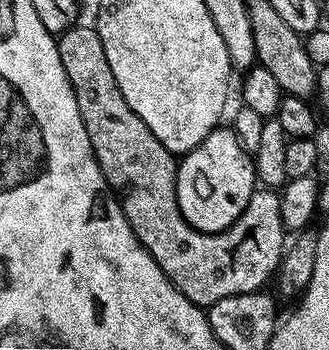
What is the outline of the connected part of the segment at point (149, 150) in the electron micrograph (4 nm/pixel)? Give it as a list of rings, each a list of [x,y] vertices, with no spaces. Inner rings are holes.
[[[76,23],[71,28],[58,34],[57,44],[59,46],[59,54],[61,55],[61,67],[65,67],[65,75],[69,75],[69,83],[73,87],[73,95],[77,95],[77,111],[81,111],[81,123],[85,123],[85,131],[89,131],[89,143],[93,147],[93,155],[97,159],[97,163],[101,167],[101,171],[105,175],[107,185],[111,188],[111,192],[115,194],[115,198],[119,200],[119,206],[123,209],[125,219],[129,223],[129,227],[133,227],[133,231],[137,235],[137,239],[143,244],[149,255],[153,255],[153,259],[161,267],[161,271],[169,280],[177,287],[177,291],[181,291],[181,295],[185,295],[192,301],[194,305],[200,307],[209,307],[213,303],[217,303],[226,297],[233,295],[241,295],[242,293],[258,293],[264,288],[263,285],[267,280],[269,282],[276,276],[280,261],[285,252],[285,243],[283,245],[283,233],[285,234],[285,222],[281,217],[281,203],[279,202],[279,193],[274,189],[266,187],[256,188],[255,194],[249,199],[249,203],[245,207],[245,211],[235,220],[227,229],[223,229],[219,233],[203,233],[200,229],[194,229],[181,215],[179,204],[177,203],[177,191],[175,190],[175,171],[177,168],[176,154],[169,150],[159,142],[157,135],[153,135],[153,131],[149,131],[149,127],[145,127],[145,123],[141,123],[141,119],[133,111],[133,107],[129,107],[129,103],[125,103],[125,95],[121,95],[121,91],[117,87],[117,79],[113,79],[113,70],[109,68],[109,59],[105,56],[105,47],[101,47],[101,39],[99,33],[90,24]]]

